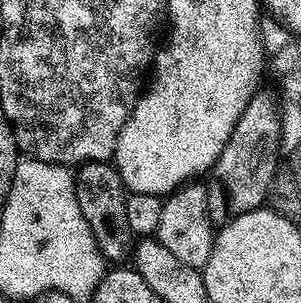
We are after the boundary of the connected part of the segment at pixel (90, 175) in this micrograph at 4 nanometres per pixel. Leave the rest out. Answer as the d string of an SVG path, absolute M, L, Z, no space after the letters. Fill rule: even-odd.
M87 161L76 170L73 178L75 199L79 203L79 211L83 211L83 219L87 219L87 227L95 235L95 243L106 262L117 263L120 257L128 258L135 234L129 229L125 198L127 190L121 182L121 176L109 161Z

